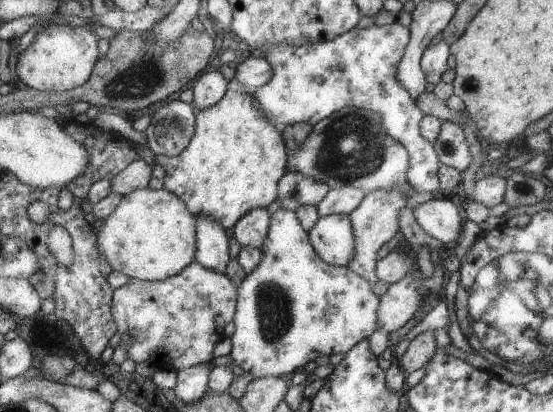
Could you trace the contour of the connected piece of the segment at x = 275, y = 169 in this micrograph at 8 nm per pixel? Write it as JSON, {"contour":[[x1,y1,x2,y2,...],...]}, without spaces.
{"contour":[[232,78,218,103,196,113,194,135,182,153,177,156,154,155,157,164,165,167,163,188,180,196,196,217,212,216,225,230,251,209,267,208,277,199,278,181,287,172,288,149,281,128,272,125,263,116,259,101,251,93,244,91,243,85]]}

